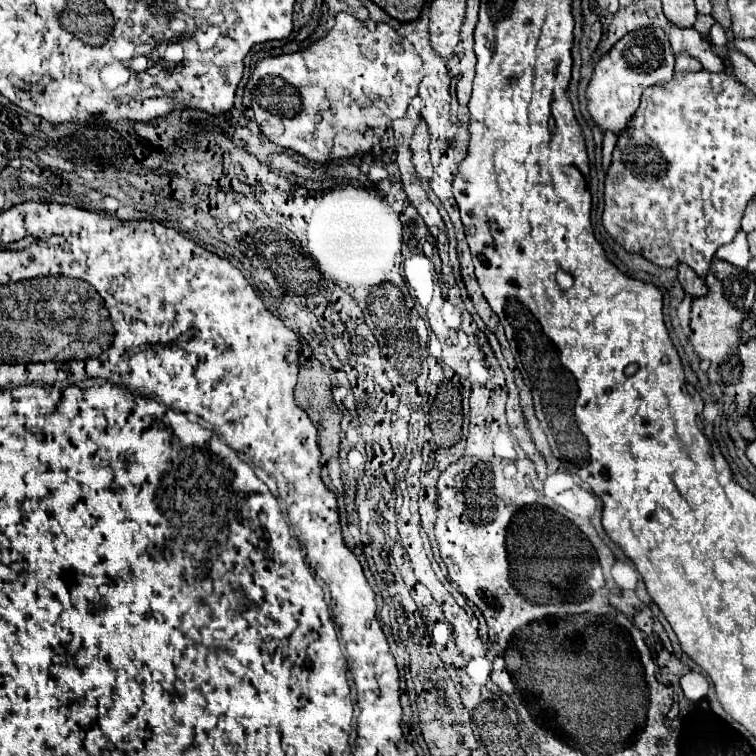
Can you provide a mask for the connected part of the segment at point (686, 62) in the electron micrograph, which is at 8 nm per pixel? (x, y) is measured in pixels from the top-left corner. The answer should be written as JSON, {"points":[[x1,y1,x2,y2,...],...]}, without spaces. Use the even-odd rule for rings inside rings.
{"points":[[680,53,675,56,675,72,698,71,701,69,701,63,690,55]]}

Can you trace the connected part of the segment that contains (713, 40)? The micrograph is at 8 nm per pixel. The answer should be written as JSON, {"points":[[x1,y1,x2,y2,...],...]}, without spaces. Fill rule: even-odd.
{"points":[[714,24,710,28,710,32,706,34,706,40,710,44,714,44,714,46,724,46,726,44,726,32,724,32,724,28,720,24]]}

